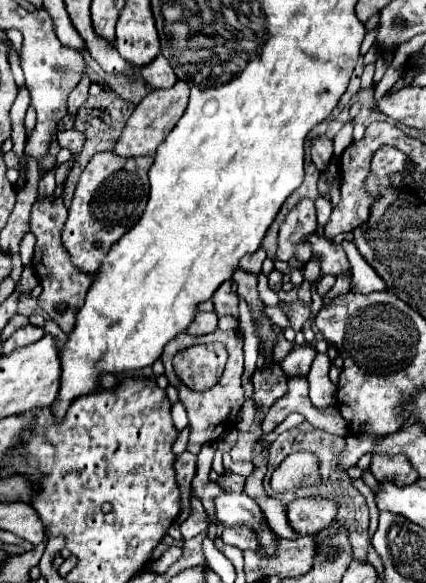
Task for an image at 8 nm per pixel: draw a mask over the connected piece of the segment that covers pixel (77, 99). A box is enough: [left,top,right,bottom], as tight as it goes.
[67,76,92,115]

